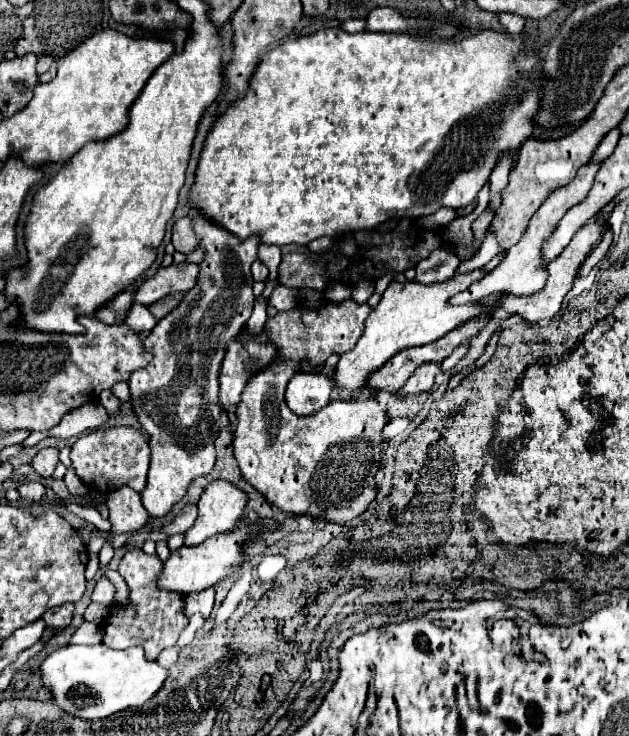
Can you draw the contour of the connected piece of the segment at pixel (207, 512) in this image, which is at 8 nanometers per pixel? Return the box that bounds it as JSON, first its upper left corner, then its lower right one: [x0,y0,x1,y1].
[182,483,246,545]

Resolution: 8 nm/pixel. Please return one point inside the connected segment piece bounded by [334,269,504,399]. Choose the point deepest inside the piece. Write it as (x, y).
(409, 314)

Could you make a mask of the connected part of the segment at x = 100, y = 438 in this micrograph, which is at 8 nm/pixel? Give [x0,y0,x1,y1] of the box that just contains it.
[70,427,150,491]

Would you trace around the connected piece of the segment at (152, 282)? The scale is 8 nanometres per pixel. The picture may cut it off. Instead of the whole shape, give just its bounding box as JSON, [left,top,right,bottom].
[136,263,200,305]

